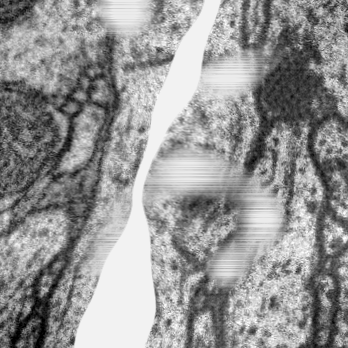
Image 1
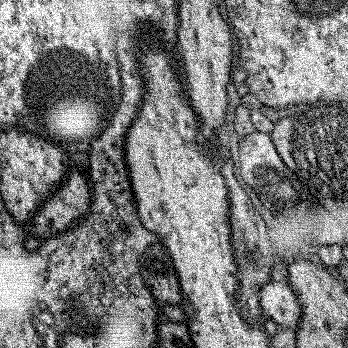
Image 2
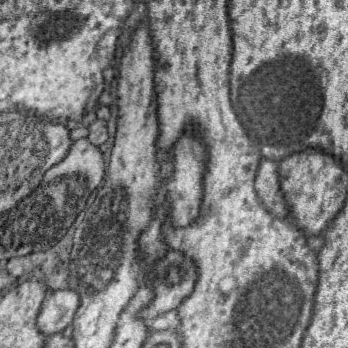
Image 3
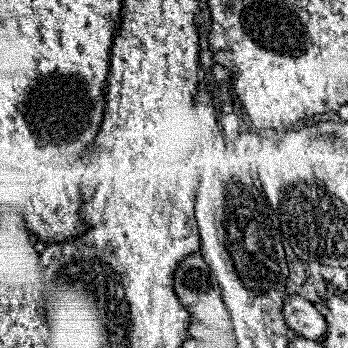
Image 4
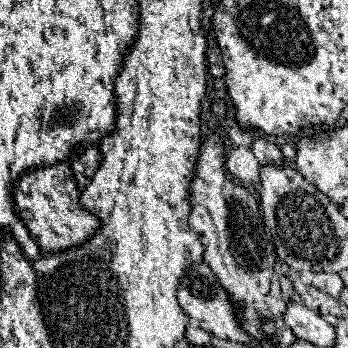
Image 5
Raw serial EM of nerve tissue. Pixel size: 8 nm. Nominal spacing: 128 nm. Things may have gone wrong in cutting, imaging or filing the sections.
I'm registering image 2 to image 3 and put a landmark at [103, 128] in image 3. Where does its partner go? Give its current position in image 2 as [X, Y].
[244, 128]

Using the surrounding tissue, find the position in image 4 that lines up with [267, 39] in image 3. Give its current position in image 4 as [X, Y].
[73, 38]

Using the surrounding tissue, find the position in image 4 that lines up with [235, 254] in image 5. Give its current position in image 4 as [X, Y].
[242, 255]

